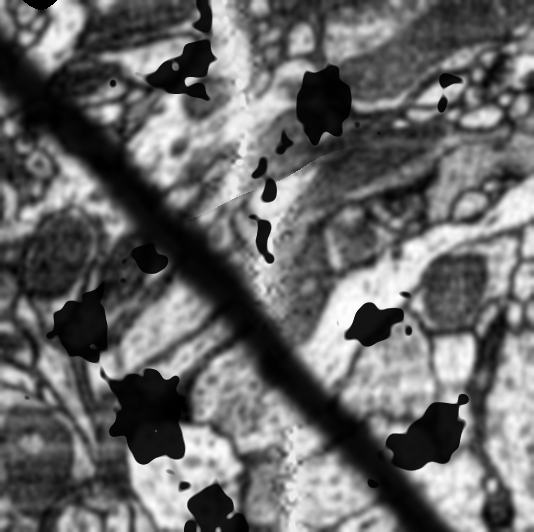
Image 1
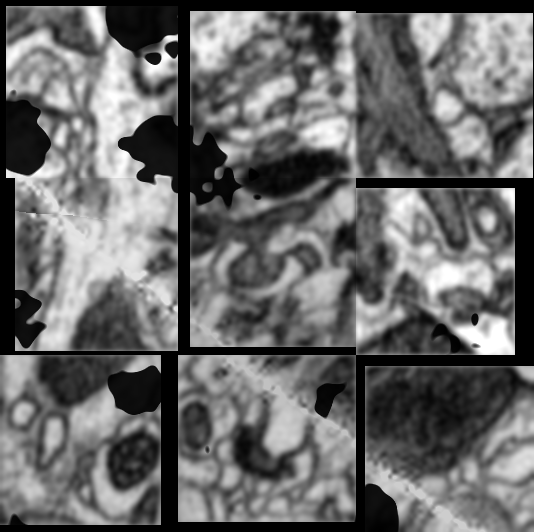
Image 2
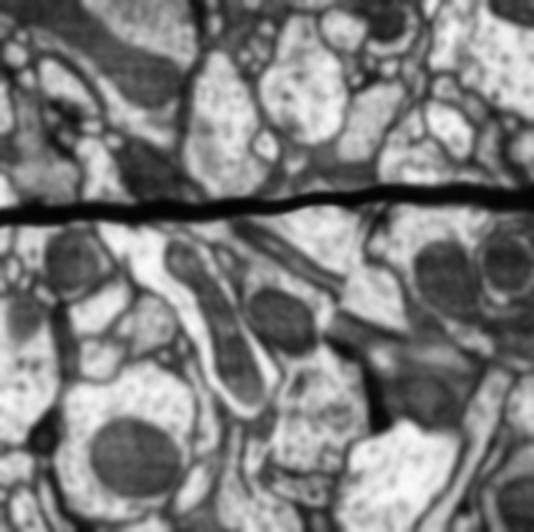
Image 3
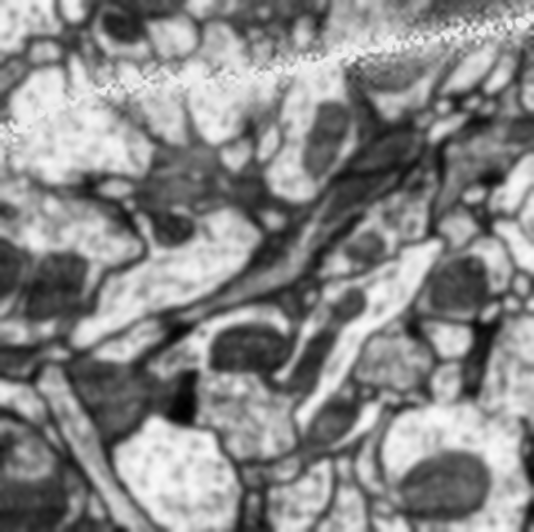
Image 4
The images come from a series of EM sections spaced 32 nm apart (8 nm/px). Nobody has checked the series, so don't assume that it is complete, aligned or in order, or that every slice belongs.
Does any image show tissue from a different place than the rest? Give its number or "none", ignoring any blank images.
2

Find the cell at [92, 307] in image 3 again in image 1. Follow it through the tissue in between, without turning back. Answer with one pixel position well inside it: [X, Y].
[451, 359]

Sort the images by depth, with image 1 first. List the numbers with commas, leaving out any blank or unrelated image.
1, 4, 3

